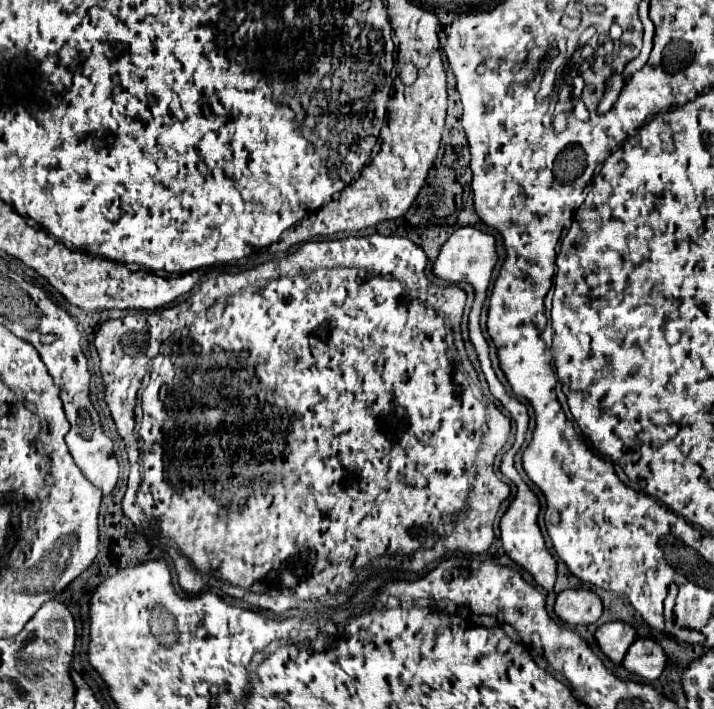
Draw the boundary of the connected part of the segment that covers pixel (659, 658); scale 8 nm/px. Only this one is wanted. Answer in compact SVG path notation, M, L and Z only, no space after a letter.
M637 638L629 646L625 660L623 660L623 666L629 672L633 672L645 680L657 680L661 676L665 664L667 664L667 654L653 638Z

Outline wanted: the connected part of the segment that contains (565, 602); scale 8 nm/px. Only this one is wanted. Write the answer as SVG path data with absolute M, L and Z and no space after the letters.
M563 590L557 596L555 612L571 626L593 624L603 614L603 602L591 590Z

